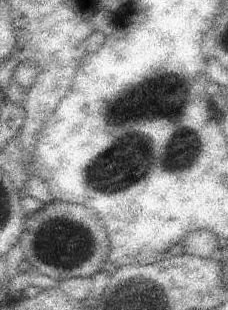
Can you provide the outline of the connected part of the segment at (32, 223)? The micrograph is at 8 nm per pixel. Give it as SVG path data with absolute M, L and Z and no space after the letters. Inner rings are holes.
M57 200L44 204L39 211L26 217L17 246L31 269L57 281L94 276L109 253L107 232L99 216L87 205Z

